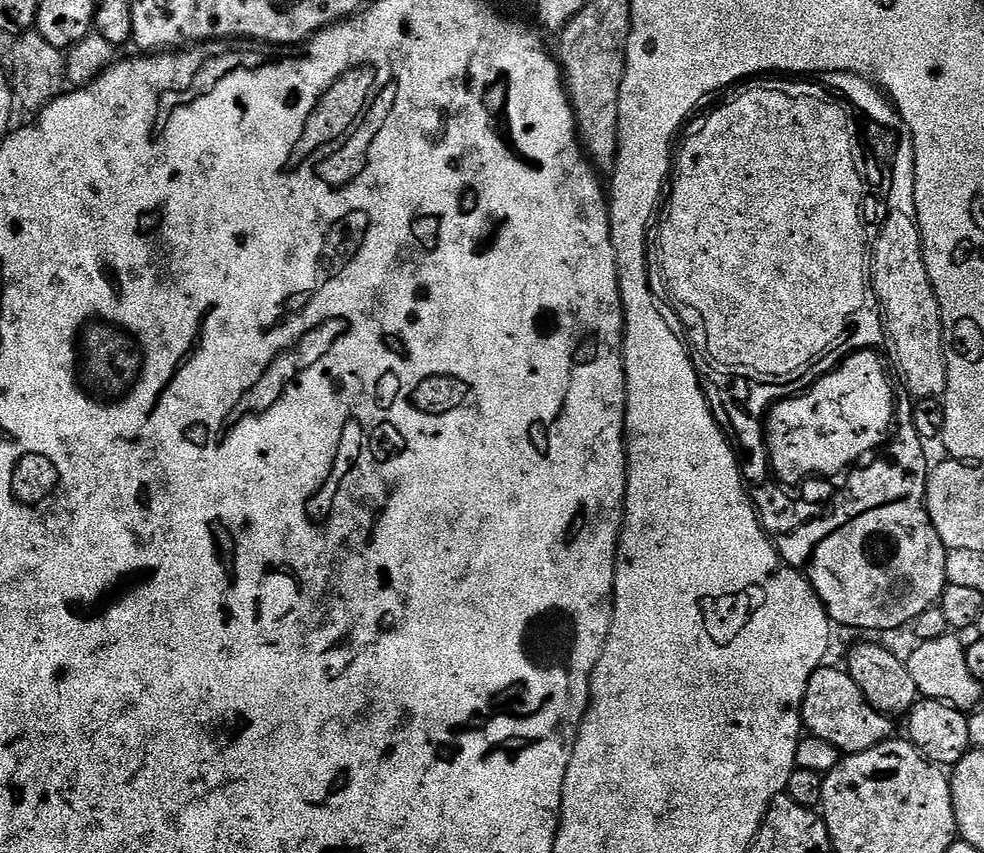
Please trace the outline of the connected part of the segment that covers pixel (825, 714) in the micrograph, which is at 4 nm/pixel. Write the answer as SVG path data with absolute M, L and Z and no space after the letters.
M821 666L810 678L804 699L804 727L809 733L840 748L841 753L865 752L893 735L893 721L884 716L858 690L858 682L843 667Z

